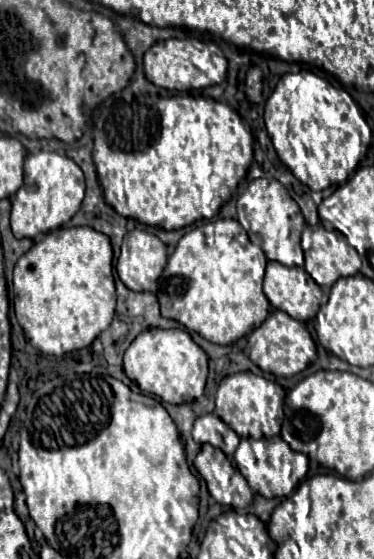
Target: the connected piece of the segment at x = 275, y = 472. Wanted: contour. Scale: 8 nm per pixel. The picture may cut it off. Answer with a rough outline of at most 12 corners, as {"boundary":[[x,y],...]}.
{"boundary":[[279,435],[241,439],[234,459],[252,491],[287,497],[309,458]]}

